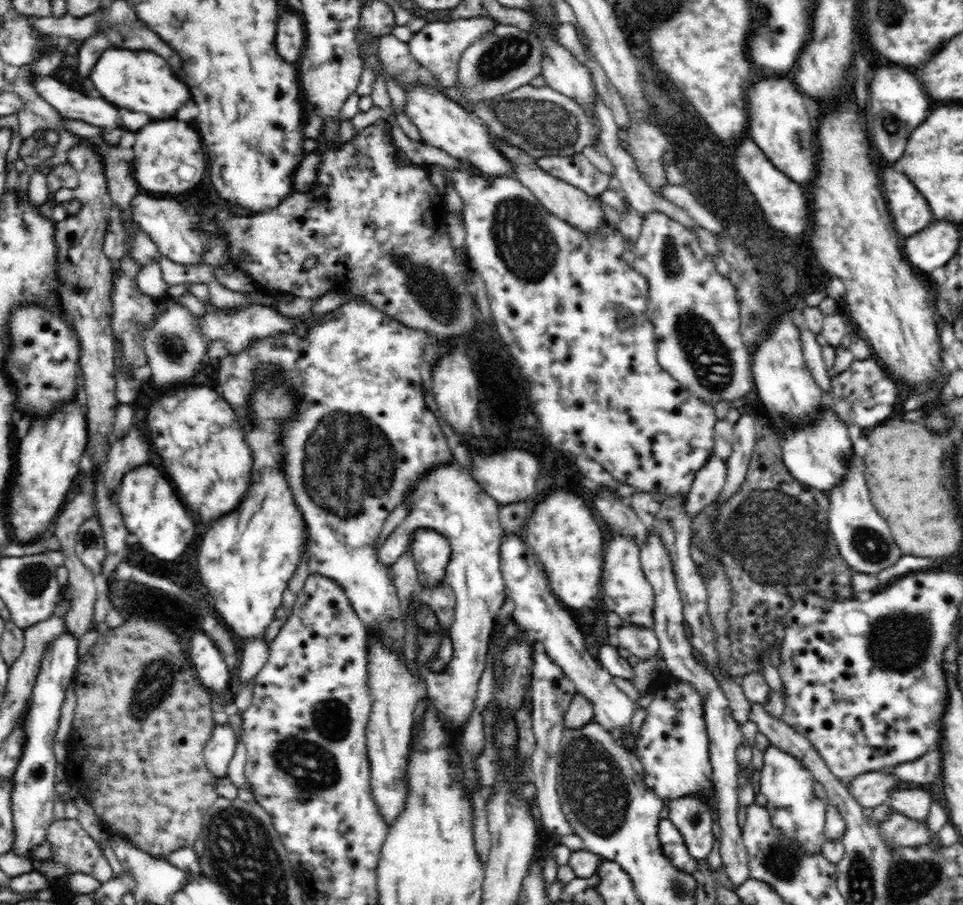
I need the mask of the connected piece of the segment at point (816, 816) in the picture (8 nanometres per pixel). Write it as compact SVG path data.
M771 744L765 750L763 759L759 792L766 797L765 807L770 815L771 825L801 844L805 852L820 852L826 840L824 828L827 803L814 793L816 781L812 773L795 756L786 754Z

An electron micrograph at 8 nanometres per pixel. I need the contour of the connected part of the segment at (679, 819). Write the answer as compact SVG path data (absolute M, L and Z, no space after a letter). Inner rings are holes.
M685 796L670 800L668 804L670 821L680 831L680 835L684 837L684 843L688 847L688 852L696 861L708 858L708 854L712 851L712 844L717 835L716 822L712 814L712 809L704 802L704 797Z

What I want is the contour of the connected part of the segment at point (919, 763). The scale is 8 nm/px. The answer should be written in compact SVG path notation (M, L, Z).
M938 746L938 748L930 750L928 754L924 754L918 760L889 766L887 773L894 774L895 778L900 779L902 782L912 782L916 787L921 784L930 784L941 778L942 755L945 755L943 754L943 748Z

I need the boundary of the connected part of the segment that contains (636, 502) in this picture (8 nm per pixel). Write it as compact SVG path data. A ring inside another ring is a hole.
M636 492L628 500L631 509L638 515L650 533L658 533L664 549L670 555L676 586L682 601L683 617L689 624L692 637L690 642L694 649L702 654L709 665L715 665L718 655L715 647L715 634L708 612L706 581L698 572L698 567L690 554L691 537L693 536L691 521L685 513L686 498L683 496L660 496L649 492Z

